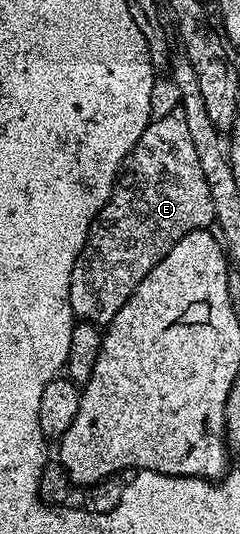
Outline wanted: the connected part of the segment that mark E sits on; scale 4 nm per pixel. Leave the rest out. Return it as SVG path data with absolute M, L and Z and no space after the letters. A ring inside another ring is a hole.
M180 107L174 109L169 117L157 116L149 121L146 131L142 131L142 139L134 143L130 155L124 161L120 176L112 187L110 199L92 220L82 251L74 263L74 271L70 275L70 307L73 318L81 322L97 327L108 326L122 303L134 295L134 287L138 287L138 283L142 283L142 279L146 279L146 275L158 267L158 263L168 254L170 247L182 239L182 235L195 229L208 229L216 220L214 200L202 173L198 152L190 139L184 112Z

